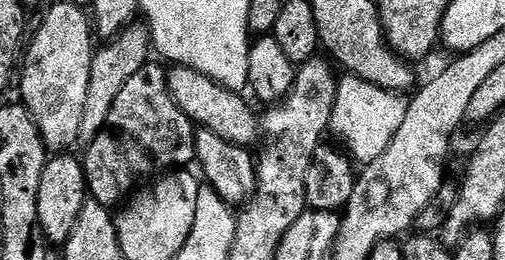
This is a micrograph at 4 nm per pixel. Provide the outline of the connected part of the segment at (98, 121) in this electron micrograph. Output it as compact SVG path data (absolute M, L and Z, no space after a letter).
M133 22L128 27L123 28L118 35L112 37L103 45L104 49L97 51L92 58L90 66L90 90L86 90L86 110L82 110L82 126L80 127L79 143L87 146L91 144L92 139L102 131L110 116L110 106L114 106L114 98L118 98L118 93L122 91L122 86L126 86L126 82L130 82L130 78L134 78L134 74L138 74L138 70L142 70L144 64L149 63L150 56L148 52L153 51L151 35L143 23Z

